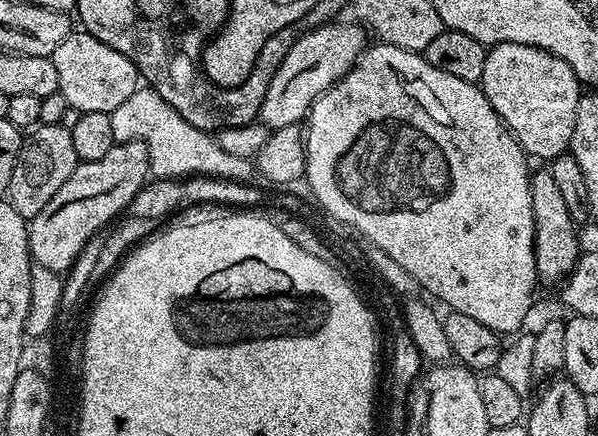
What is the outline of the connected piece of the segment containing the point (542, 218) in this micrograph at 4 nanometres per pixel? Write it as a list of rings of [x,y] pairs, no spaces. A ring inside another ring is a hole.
[[[544,168],[531,175],[532,207],[534,208],[534,256],[536,257],[536,276],[541,283],[563,283],[571,274],[577,260],[582,253],[580,238],[576,235],[578,224],[570,220],[570,212],[566,209],[566,203],[562,201],[562,195],[554,180],[551,169]]]

